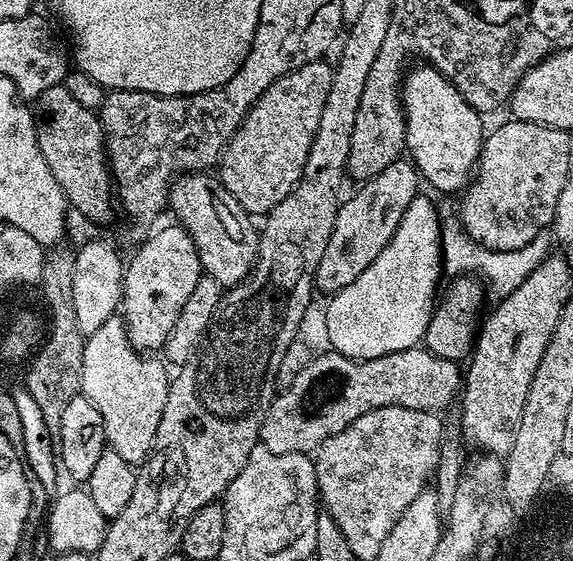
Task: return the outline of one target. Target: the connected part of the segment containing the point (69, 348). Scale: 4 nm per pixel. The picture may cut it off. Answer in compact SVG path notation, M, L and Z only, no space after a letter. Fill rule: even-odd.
M66 243L49 247L44 252L42 261L42 277L39 290L44 290L44 303L48 306L48 315L52 318L52 329L47 332L42 346L27 364L28 376L22 381L30 396L34 397L42 409L43 420L49 425L59 424L62 409L70 405L70 401L81 394L80 374L82 373L82 353L86 336L79 331L75 316L73 276L76 251Z

